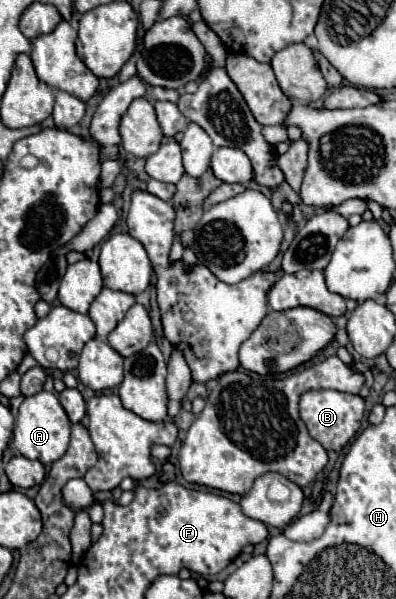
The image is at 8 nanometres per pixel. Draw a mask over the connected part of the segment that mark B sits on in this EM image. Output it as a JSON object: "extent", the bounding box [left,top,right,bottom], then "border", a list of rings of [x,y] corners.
{"extent":[299,389,365,451],"border":[[[333,389],[305,391],[299,399],[299,415],[313,439],[317,439],[327,451],[341,451],[361,427],[365,415],[365,399],[361,395],[333,391]]]}

